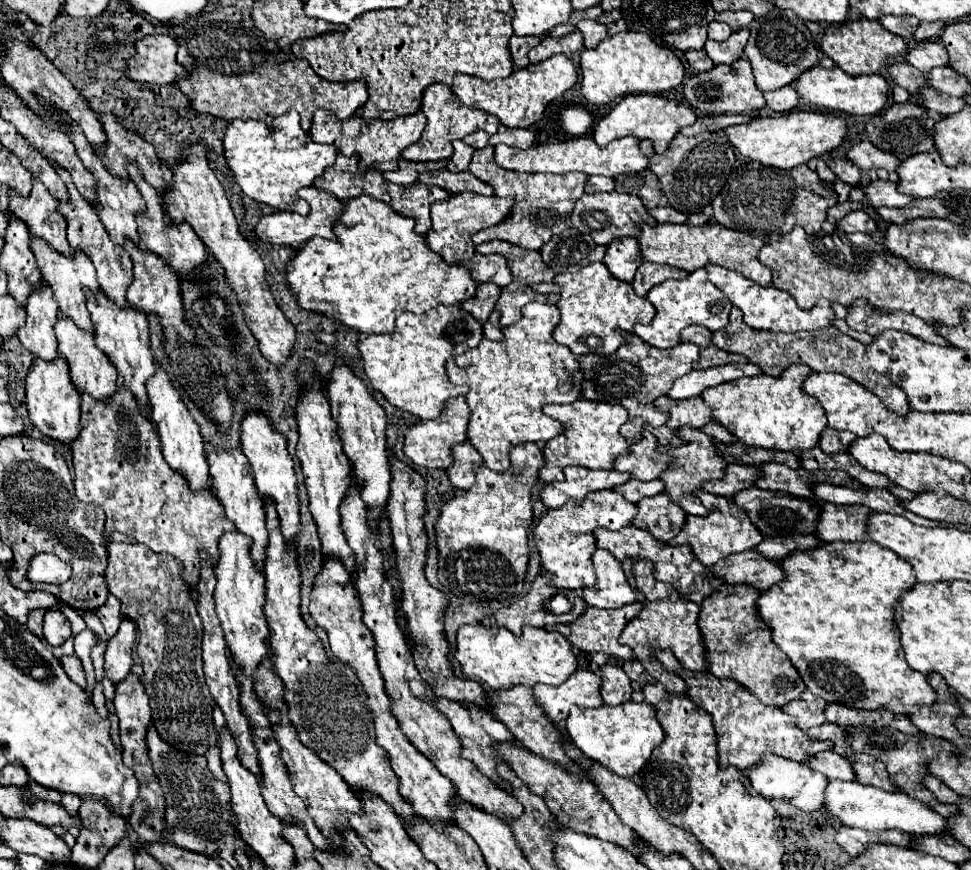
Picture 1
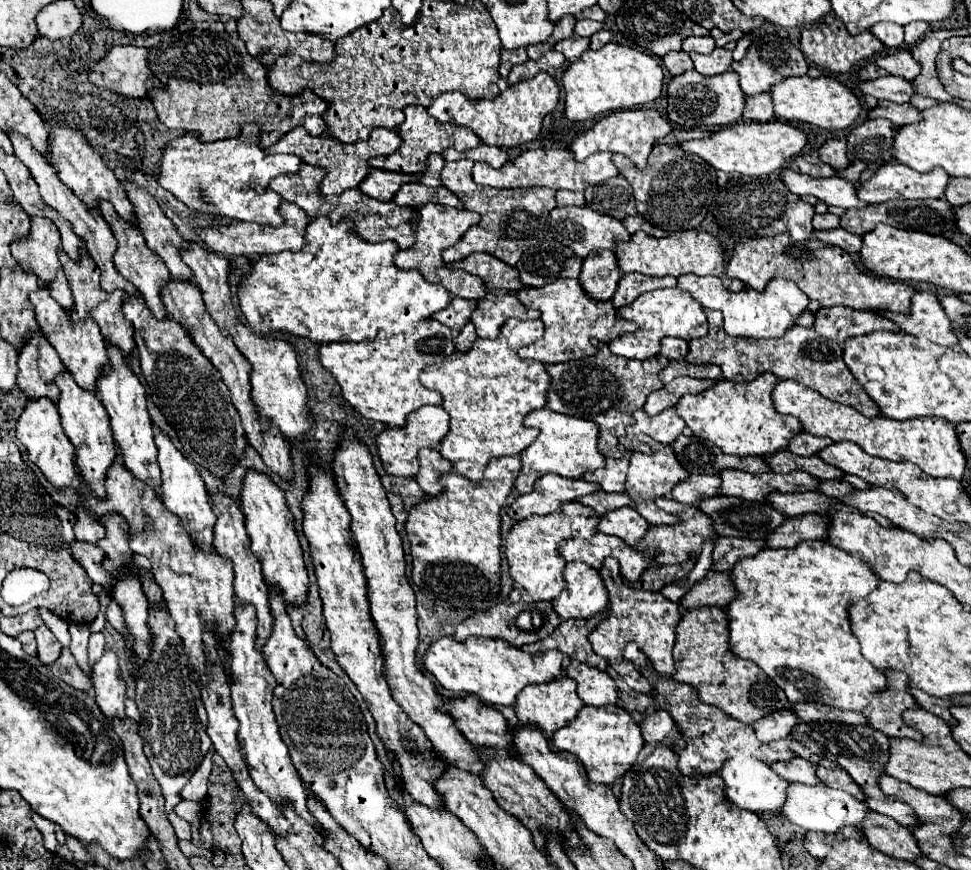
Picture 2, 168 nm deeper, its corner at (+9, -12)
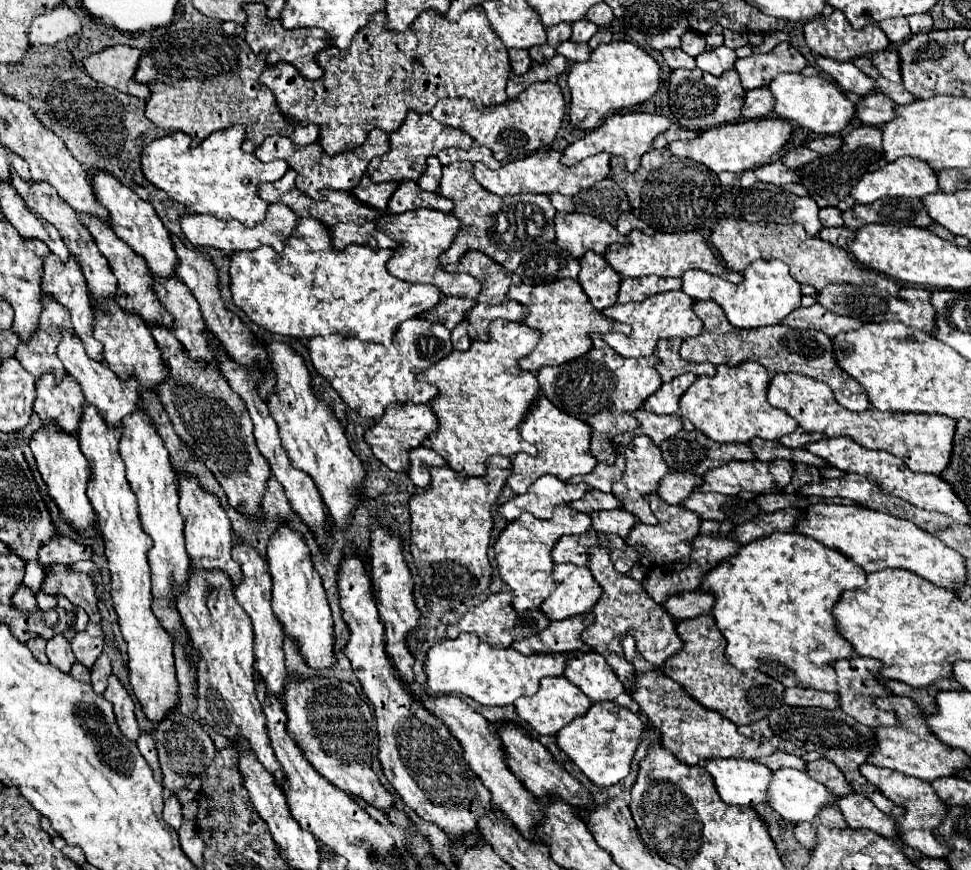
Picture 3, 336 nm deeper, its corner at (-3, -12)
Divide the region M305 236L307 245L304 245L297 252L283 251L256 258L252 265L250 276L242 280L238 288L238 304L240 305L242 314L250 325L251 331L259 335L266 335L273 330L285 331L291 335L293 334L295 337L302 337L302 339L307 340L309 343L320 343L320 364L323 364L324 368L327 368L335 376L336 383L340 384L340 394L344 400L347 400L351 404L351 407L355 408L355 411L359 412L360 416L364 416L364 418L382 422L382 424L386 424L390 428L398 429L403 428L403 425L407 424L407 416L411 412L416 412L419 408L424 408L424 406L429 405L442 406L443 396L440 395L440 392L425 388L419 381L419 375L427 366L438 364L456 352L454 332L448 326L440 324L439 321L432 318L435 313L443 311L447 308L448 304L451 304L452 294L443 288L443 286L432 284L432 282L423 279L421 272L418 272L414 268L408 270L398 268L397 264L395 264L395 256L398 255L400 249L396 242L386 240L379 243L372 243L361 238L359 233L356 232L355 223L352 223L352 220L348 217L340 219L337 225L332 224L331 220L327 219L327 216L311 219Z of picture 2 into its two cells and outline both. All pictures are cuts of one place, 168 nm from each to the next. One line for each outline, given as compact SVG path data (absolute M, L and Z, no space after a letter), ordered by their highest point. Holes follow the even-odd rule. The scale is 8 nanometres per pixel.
M327 216L311 219L305 236L307 245L304 245L304 247L300 248L297 252L283 251L277 254L268 254L256 258L252 265L250 276L242 280L238 288L238 304L253 333L266 335L273 330L285 331L291 335L293 334L295 337L302 337L302 339L307 340L309 343L318 342L320 345L334 342L367 343L373 342L373 340L383 340L383 338L391 338L391 336L403 334L403 332L411 330L417 322L421 322L421 320L432 317L439 311L443 311L447 308L448 304L452 302L452 294L449 293L447 289L443 288L443 286L432 284L432 282L423 279L421 272L418 272L414 268L405 270L397 267L397 264L395 264L395 256L398 255L400 249L395 241L386 240L379 243L372 243L371 241L361 238L359 233L356 232L355 223L352 223L352 220L348 217L340 219L337 225L332 224L331 220L327 219Z
M429 317L417 322L411 330L391 336L391 338L383 338L383 340L373 340L373 342L357 343L357 342L334 342L320 345L319 357L320 364L327 368L333 376L336 383L340 384L340 394L344 400L347 400L360 416L382 422L386 426L394 429L403 428L407 424L407 416L411 412L416 412L424 406L442 406L443 396L440 392L428 390L419 381L419 375L427 366L438 364L440 361L446 360L456 352L454 341L454 332L451 328L444 324L440 324L435 318Z

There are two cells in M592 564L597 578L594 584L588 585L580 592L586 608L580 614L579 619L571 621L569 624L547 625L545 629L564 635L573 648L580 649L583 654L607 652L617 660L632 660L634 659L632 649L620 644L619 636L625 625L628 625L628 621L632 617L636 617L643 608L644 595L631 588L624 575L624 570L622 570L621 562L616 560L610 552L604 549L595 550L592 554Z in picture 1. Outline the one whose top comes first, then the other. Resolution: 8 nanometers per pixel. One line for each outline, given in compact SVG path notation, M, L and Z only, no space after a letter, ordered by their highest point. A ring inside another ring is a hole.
M597 549L592 554L592 564L596 571L596 582L580 592L585 605L592 608L614 610L639 601L644 603L644 595L631 588L622 570L622 564L610 552Z
M631 601L631 603L625 604L625 606L620 608L615 608L614 610L592 608L586 605L579 619L571 621L569 624L558 623L555 625L547 625L545 629L547 631L557 631L561 635L564 635L565 639L570 641L573 648L580 649L583 654L607 652L607 654L617 660L628 661L634 659L632 649L620 644L619 636L625 625L628 625L628 621L632 617L636 617L642 608L643 603L639 601Z

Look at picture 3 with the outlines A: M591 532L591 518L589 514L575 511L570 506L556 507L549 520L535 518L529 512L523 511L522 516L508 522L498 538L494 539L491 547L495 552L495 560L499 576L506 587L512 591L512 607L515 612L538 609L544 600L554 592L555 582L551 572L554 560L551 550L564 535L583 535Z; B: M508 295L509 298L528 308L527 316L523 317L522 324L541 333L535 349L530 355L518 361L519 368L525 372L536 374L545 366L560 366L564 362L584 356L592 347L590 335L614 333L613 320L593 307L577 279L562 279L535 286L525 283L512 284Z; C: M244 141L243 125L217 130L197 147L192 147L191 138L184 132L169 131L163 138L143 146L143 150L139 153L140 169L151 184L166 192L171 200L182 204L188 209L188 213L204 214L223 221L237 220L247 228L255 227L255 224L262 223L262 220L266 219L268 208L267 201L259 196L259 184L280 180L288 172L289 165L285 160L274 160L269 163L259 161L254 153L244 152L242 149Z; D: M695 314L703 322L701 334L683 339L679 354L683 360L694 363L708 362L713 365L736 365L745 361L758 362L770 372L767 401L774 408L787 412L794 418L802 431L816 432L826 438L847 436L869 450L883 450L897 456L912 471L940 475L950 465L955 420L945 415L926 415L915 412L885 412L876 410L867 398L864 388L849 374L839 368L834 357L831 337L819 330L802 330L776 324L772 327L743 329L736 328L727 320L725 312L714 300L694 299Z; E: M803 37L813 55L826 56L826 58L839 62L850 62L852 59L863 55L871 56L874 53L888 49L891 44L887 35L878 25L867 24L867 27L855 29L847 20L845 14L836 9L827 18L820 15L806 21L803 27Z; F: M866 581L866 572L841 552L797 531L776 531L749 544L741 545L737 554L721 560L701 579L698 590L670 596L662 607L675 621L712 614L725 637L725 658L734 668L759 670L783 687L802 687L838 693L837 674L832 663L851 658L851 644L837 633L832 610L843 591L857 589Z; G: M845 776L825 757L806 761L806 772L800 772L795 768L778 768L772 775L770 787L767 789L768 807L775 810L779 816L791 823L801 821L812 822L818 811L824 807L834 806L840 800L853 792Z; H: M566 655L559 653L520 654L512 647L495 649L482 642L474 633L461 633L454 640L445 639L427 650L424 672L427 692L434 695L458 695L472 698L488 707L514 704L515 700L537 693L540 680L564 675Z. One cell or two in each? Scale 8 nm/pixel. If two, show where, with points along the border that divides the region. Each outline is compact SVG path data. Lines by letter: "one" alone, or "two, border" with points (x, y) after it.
A: one
B: one
C: one
D: two, border (770, 375), (777, 371), (802, 373), (824, 383), (834, 399), (852, 411), (871, 407)
E: one
F: two, border (699, 589), (706, 591), (713, 597), (714, 601), (710, 607), (710, 613)
G: two, border (805, 773), (823, 784), (840, 796)
H: one

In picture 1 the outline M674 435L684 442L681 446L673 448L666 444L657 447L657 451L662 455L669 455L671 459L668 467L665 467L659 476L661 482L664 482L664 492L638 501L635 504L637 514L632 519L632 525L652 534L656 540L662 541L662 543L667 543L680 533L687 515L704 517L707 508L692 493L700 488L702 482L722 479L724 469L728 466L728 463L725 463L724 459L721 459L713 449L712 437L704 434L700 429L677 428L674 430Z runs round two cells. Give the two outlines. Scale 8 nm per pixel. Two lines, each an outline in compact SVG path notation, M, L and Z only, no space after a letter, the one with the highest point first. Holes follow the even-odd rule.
M693 427L677 428L674 430L674 435L684 442L681 446L673 448L666 444L657 447L657 451L662 455L669 455L671 459L668 467L665 467L659 476L661 482L664 482L663 494L668 496L672 503L677 504L677 507L682 508L686 515L704 517L707 508L692 493L700 488L702 482L722 479L728 463L725 463L724 459L716 454L716 450L713 449L712 437L704 434L700 429Z
M663 493L646 497L635 506L637 514L632 519L632 525L652 534L662 543L672 540L684 527L686 512Z

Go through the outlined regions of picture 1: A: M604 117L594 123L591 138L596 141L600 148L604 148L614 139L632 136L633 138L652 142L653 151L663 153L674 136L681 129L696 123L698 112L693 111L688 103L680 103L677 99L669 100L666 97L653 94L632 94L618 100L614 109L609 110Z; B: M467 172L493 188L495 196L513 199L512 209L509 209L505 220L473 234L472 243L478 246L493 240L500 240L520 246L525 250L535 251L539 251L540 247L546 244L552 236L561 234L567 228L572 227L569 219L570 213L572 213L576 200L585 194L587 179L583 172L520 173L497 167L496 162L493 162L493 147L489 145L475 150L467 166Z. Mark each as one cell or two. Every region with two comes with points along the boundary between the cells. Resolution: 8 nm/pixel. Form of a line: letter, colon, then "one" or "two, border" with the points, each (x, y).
A: one
B: one

